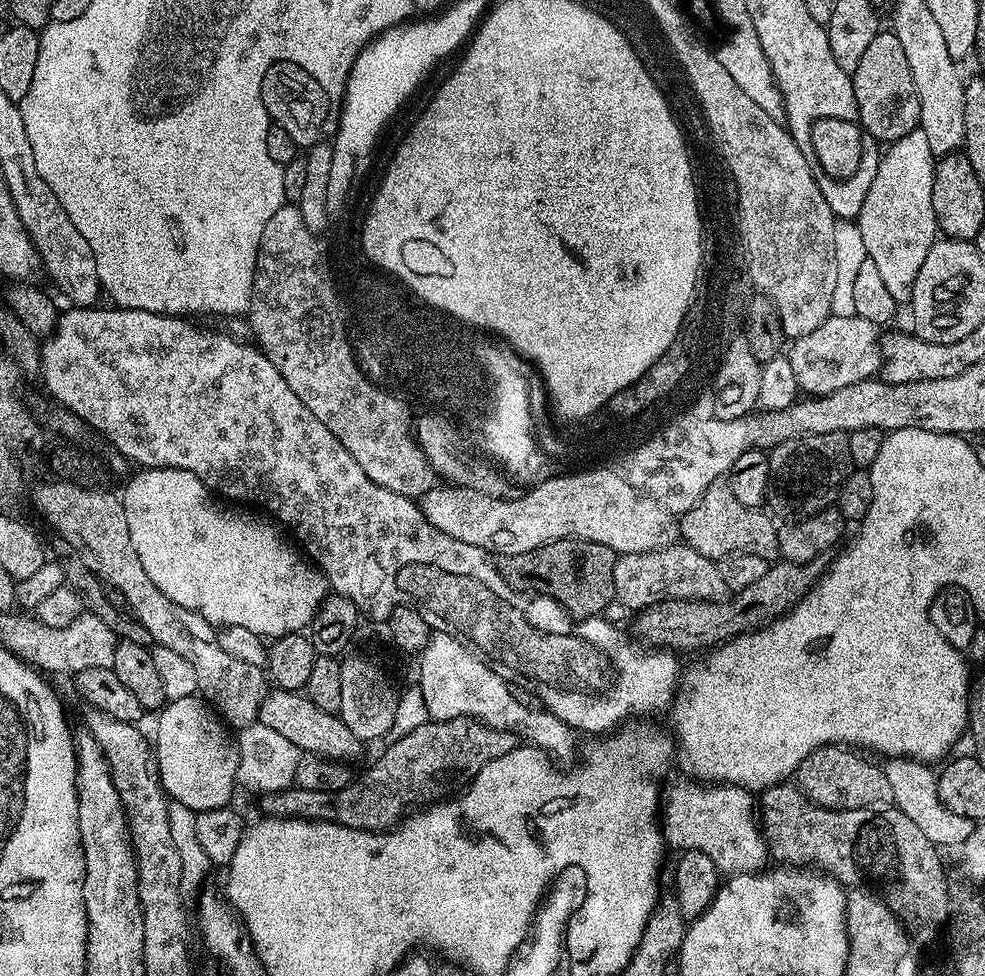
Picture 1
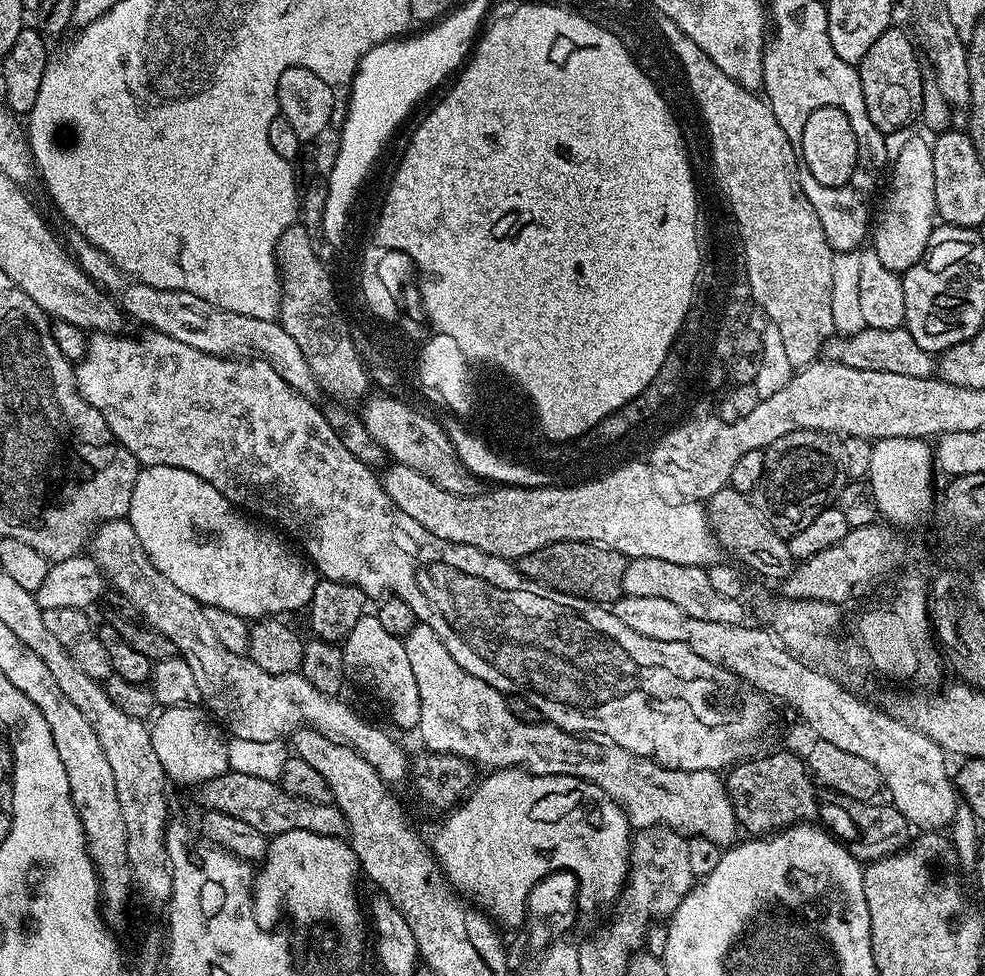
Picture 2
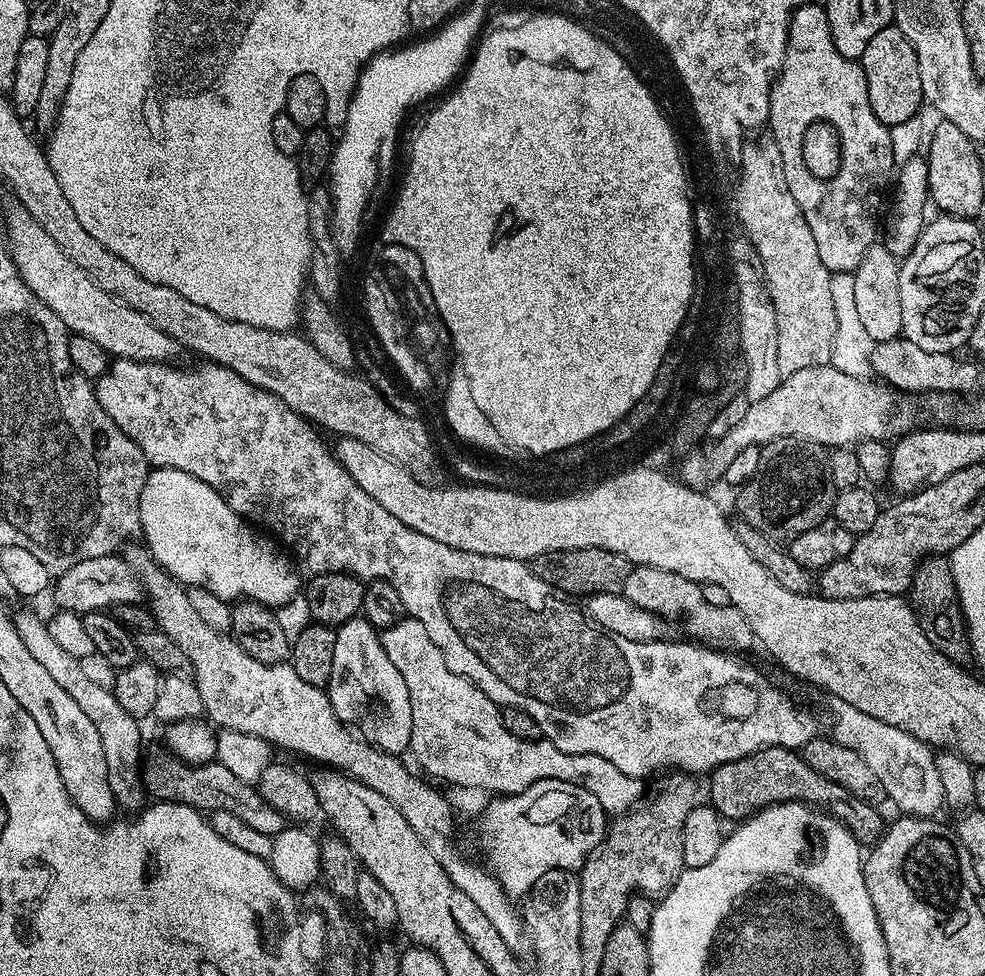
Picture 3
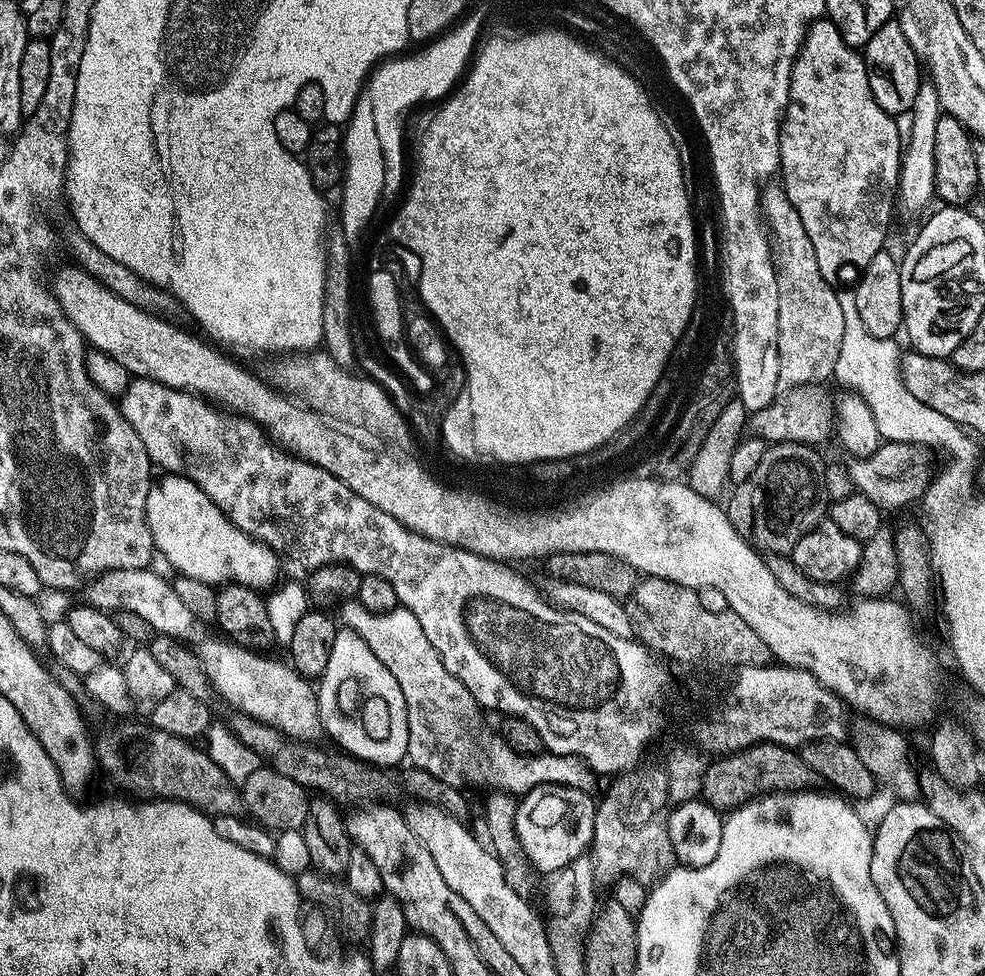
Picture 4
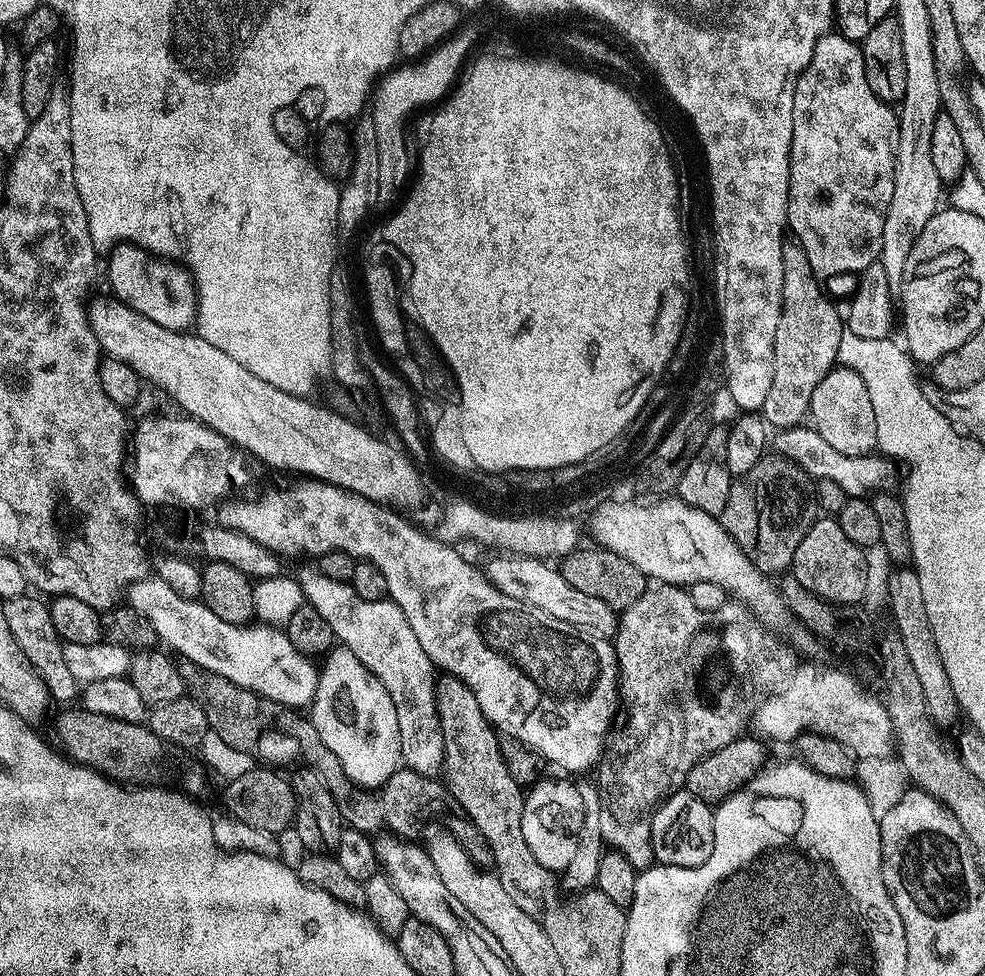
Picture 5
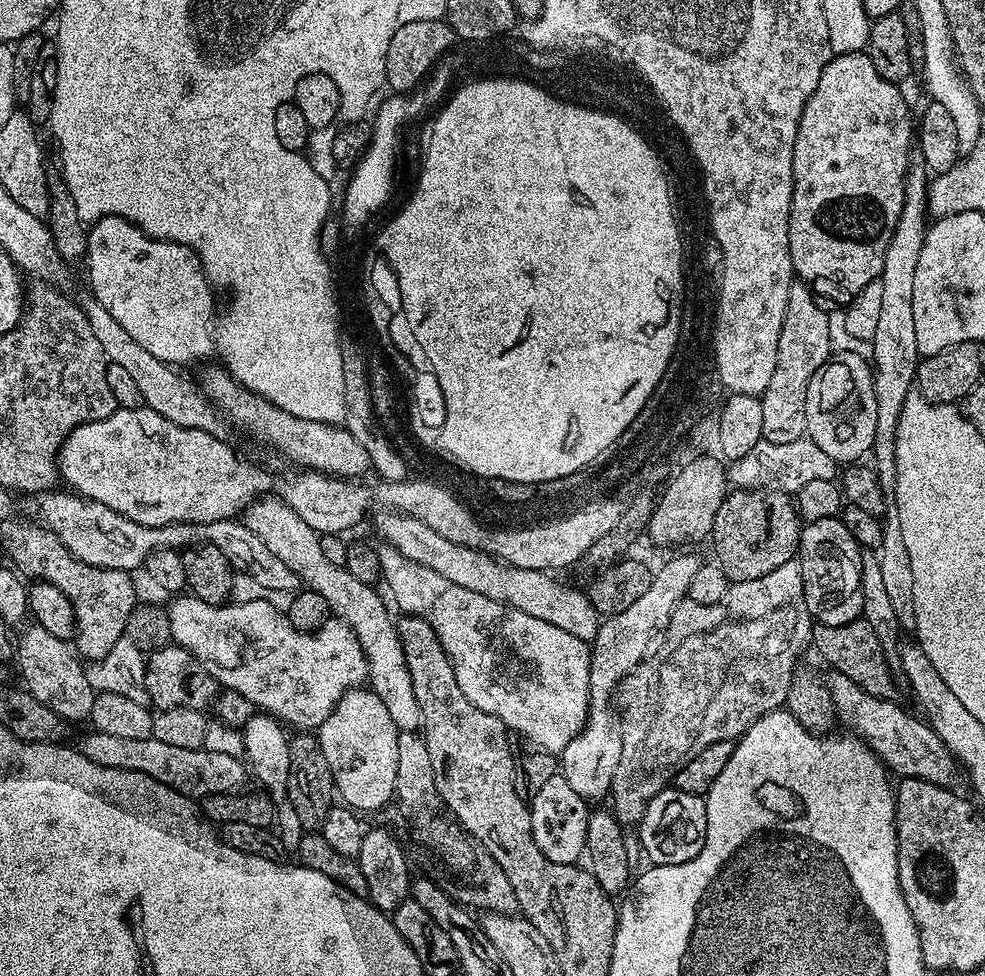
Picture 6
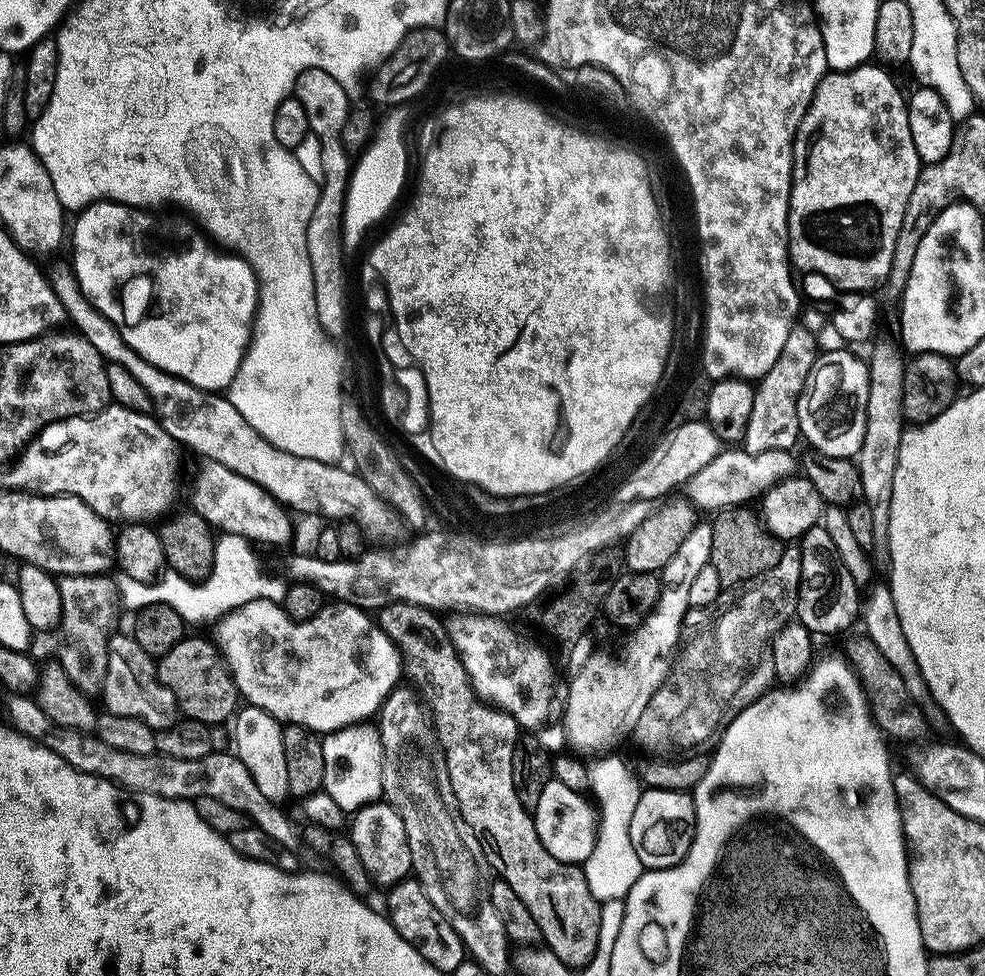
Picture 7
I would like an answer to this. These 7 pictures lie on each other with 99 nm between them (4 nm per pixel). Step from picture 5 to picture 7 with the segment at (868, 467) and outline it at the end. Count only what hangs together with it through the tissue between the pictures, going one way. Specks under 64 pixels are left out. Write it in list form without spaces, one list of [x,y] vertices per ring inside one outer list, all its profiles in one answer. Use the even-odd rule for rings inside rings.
[[[726,448],[715,456],[714,461],[691,477],[686,485],[689,501],[701,511],[723,511],[725,508],[741,507],[761,497],[778,481],[786,480],[795,475],[799,469],[799,461],[790,450],[770,450],[762,452],[747,452],[743,448]]]

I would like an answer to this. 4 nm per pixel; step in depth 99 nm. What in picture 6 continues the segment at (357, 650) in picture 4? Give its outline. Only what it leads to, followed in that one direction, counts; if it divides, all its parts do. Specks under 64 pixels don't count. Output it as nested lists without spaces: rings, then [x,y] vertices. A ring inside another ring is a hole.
[[[361,686],[352,688],[334,706],[318,729],[322,753],[330,766],[335,791],[347,807],[357,813],[372,812],[393,799],[398,774],[398,740],[400,732],[394,718],[378,694]]]

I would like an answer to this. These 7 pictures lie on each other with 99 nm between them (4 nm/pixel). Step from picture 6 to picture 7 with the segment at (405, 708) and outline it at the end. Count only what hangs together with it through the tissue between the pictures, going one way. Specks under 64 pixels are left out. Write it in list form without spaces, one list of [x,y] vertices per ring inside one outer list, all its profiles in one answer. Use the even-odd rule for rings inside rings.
[[[213,460],[207,461],[203,466],[205,468],[196,480],[190,508],[203,516],[204,521],[211,524],[213,529],[223,530],[230,536],[251,538],[253,541],[265,540],[268,544],[284,544],[291,538],[292,532],[288,529],[292,524],[288,517],[289,509],[275,500],[266,489]]]

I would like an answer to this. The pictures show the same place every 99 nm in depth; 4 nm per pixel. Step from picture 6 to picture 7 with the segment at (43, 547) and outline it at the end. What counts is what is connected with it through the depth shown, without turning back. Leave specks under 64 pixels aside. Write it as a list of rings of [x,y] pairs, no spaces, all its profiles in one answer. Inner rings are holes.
[[[108,574],[60,576],[58,580],[62,594],[62,618],[58,629],[62,643],[58,661],[73,686],[89,698],[99,697],[103,693],[108,669],[108,644],[117,631],[116,623],[122,613],[118,584],[110,577]]]

